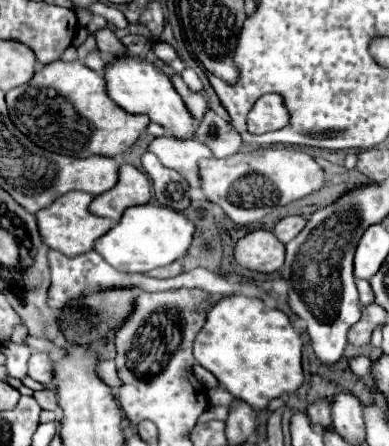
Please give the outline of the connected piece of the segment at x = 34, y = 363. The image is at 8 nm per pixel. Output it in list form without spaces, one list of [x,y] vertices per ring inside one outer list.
[[[32,353],[28,361],[28,375],[40,383],[52,383],[54,379],[54,359],[48,353]]]

